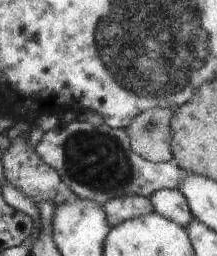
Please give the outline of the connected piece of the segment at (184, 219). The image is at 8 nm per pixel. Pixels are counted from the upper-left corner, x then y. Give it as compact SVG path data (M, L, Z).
M162 188L162 190L154 192L149 199L154 211L160 214L160 216L172 220L180 228L185 229L192 222L192 218L194 218L187 200L179 190Z

